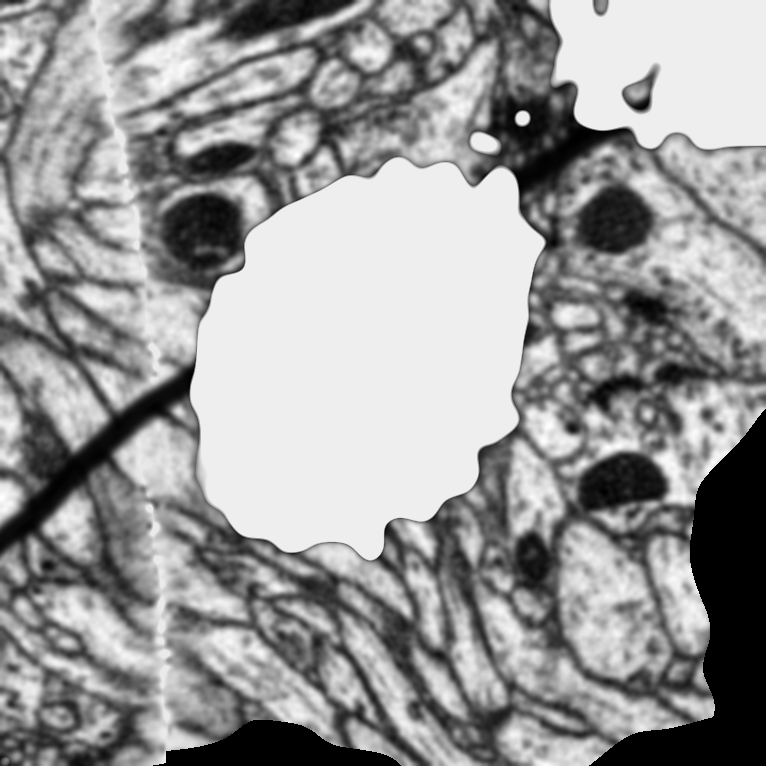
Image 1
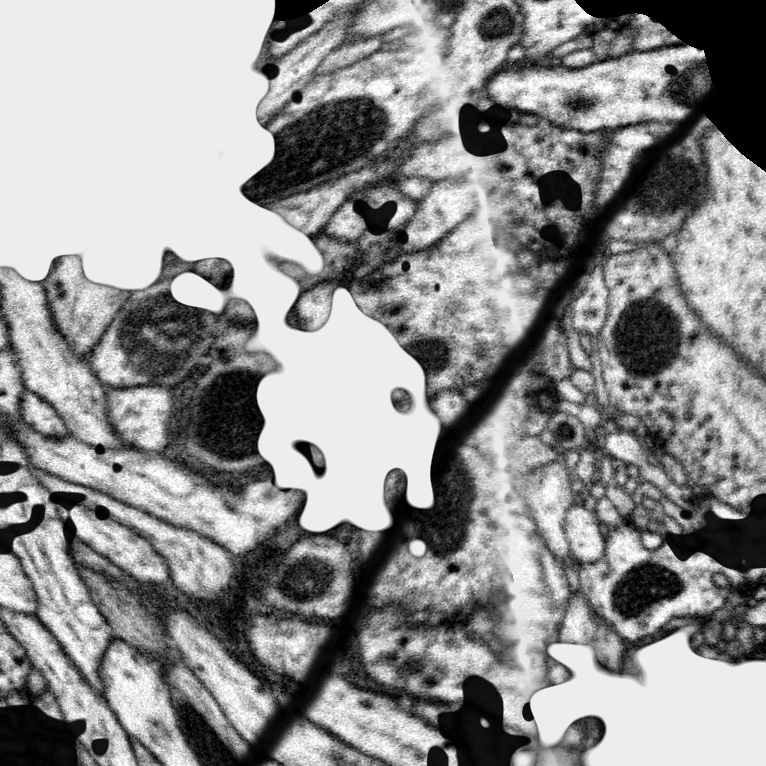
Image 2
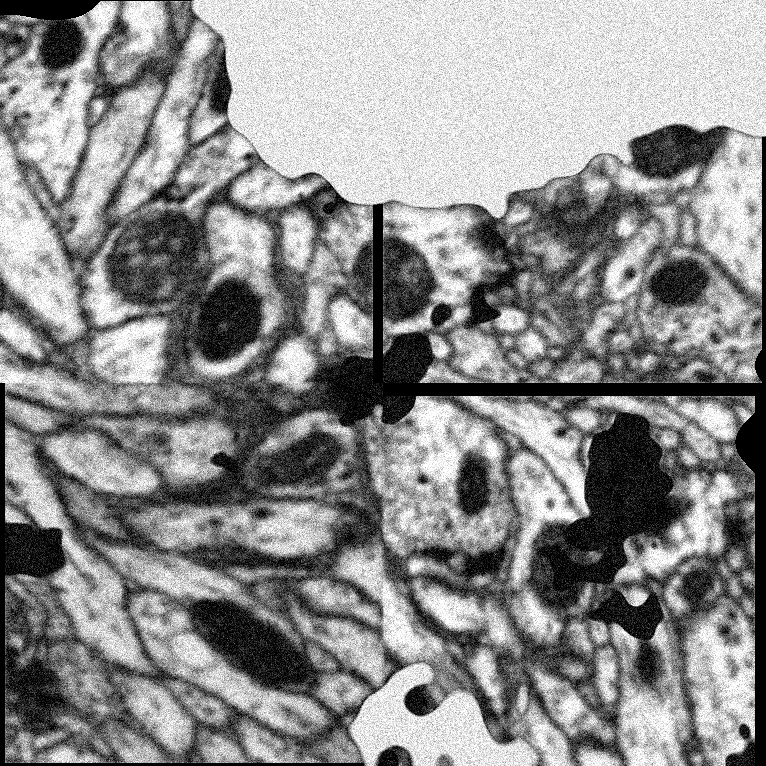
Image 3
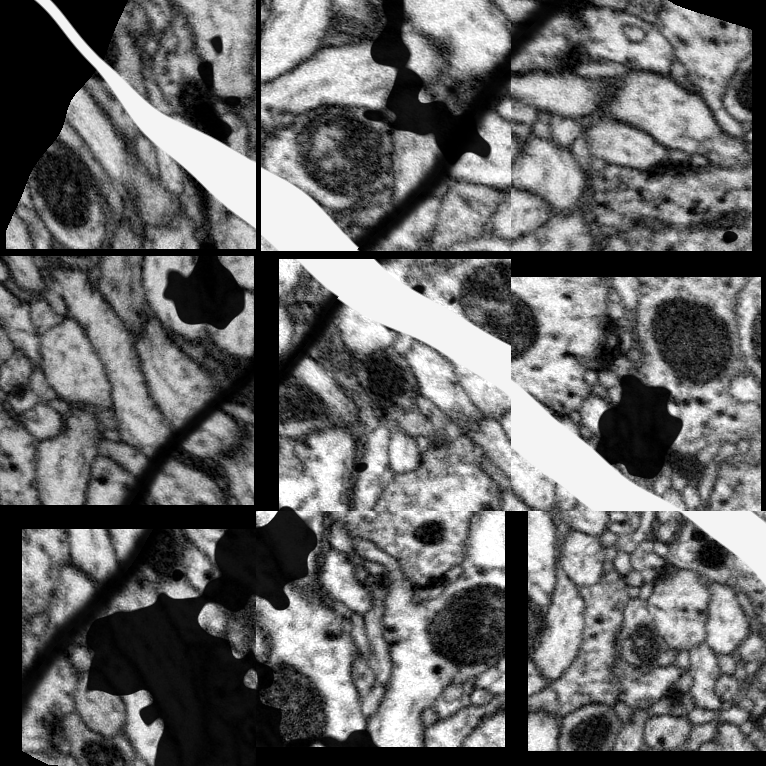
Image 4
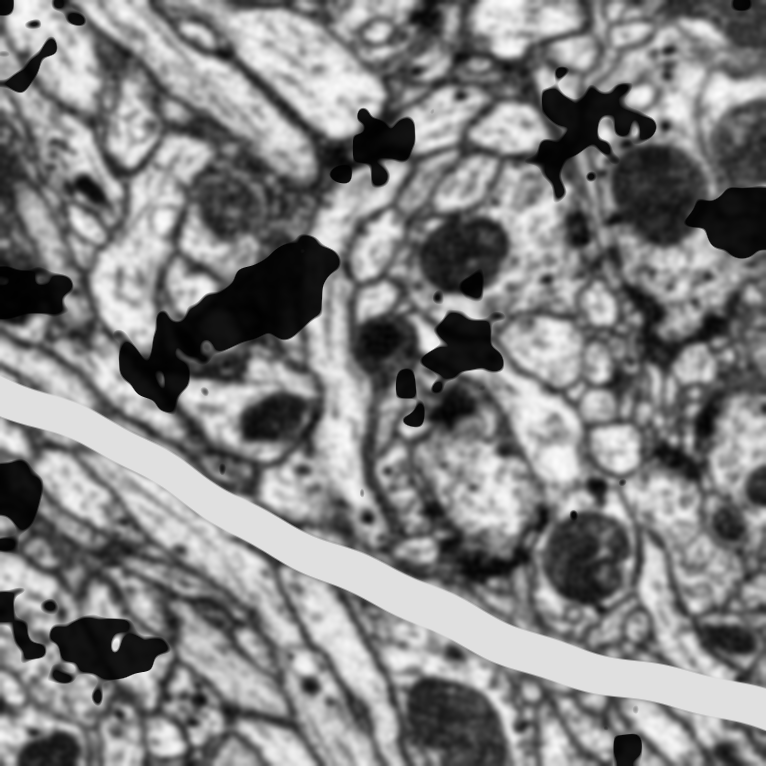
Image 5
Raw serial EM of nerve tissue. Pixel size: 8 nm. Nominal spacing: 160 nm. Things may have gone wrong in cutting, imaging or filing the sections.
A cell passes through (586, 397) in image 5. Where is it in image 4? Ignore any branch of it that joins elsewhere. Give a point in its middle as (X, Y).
(589, 518)

